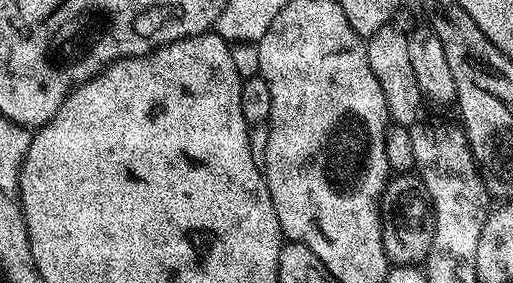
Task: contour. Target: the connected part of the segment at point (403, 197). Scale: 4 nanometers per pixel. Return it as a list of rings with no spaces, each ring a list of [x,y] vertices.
[[[413,171],[390,176],[381,193],[381,238],[387,259],[394,266],[420,266],[431,251],[434,235],[433,201],[421,178]]]

